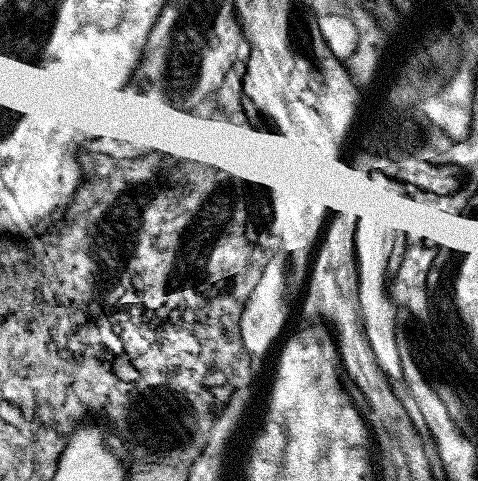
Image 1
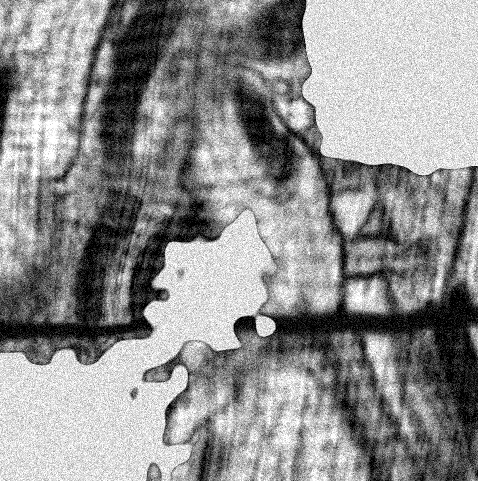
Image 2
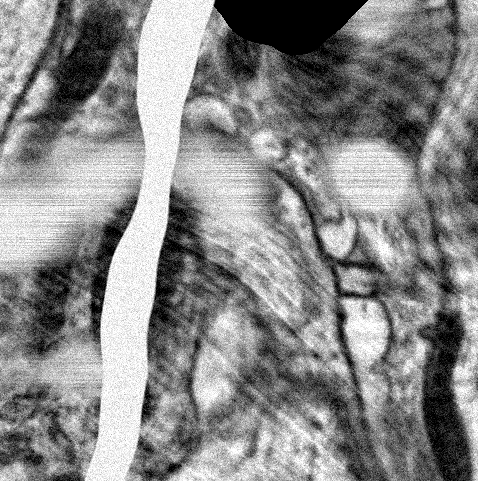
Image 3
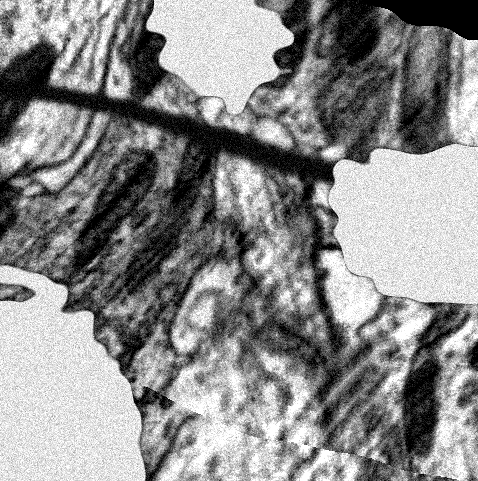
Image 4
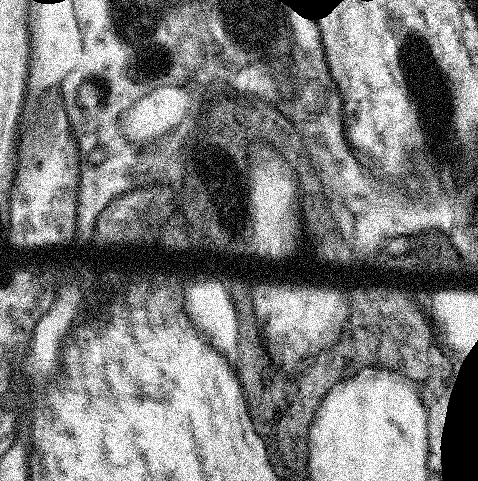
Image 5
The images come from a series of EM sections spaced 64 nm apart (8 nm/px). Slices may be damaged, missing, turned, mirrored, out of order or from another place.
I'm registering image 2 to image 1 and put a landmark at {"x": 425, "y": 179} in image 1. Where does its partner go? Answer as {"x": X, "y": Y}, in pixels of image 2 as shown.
{"x": 402, "y": 261}

